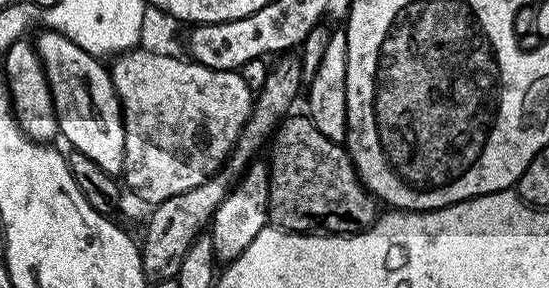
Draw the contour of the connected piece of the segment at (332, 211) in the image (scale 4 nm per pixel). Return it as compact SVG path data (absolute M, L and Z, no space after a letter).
M302 117L284 118L269 146L270 221L279 229L292 232L360 234L379 217L380 203L363 187L346 145L329 140L329 136L321 136L310 117Z

